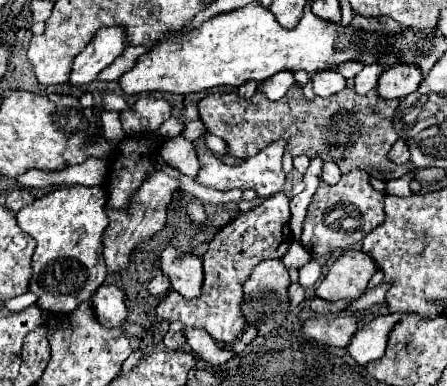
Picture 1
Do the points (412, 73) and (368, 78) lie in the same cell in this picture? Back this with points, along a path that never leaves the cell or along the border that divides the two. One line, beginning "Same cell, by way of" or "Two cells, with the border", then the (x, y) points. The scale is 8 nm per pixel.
Two cells, with the border (375, 91), (378, 85), (378, 80), (380, 79), (380, 76), (382, 75), (382, 72), (385, 69)

